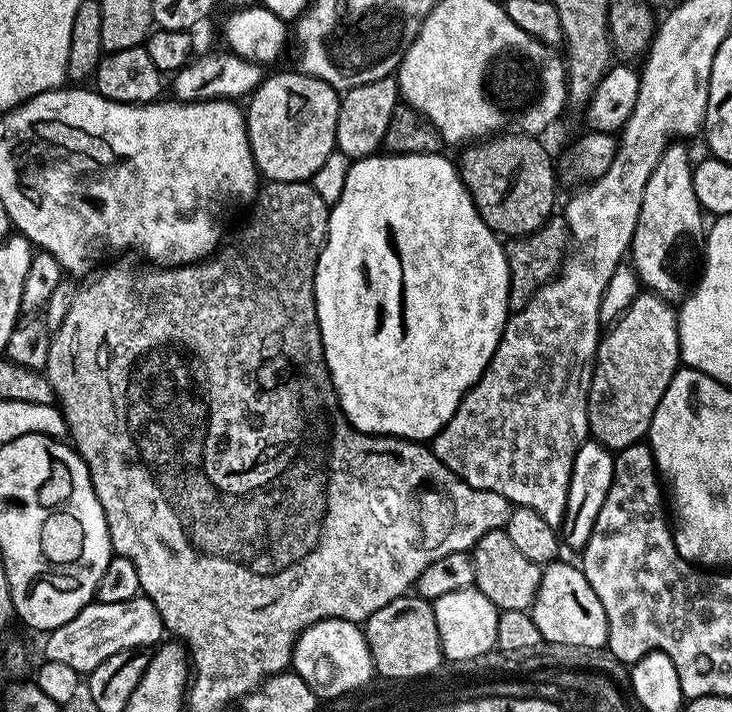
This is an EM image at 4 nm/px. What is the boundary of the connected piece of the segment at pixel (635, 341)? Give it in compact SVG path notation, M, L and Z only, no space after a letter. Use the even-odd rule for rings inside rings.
M644 290L601 335L600 345L596 347L596 359L592 366L592 381L588 391L588 431L595 443L609 450L619 450L641 443L647 437L654 410L658 402L662 402L662 394L666 394L670 378L682 364L677 319L677 309L669 301Z

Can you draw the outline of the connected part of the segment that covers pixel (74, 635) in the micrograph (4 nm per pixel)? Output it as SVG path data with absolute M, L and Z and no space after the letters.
M137 594L133 600L87 604L82 611L66 626L58 626L47 633L44 644L44 656L54 662L62 662L75 672L91 674L106 658L118 654L127 648L147 649L148 644L156 646L161 643L166 629L154 602L143 594Z

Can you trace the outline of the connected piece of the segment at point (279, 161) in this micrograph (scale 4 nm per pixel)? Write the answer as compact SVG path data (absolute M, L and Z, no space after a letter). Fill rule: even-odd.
M299 70L271 73L260 81L247 104L250 146L256 171L265 181L311 181L322 162L336 151L340 96L326 82Z

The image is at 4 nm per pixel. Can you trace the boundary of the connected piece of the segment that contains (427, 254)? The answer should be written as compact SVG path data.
M377 154L375 156L367 156L361 160L353 160L348 165L348 173L346 174L346 186L342 186L342 198L338 198L336 204L331 205L328 213L328 240L324 244L322 254L318 258L318 266L316 267L316 277L314 278L314 290L316 291L316 313L318 314L318 322L320 323L320 333L322 334L322 346L324 347L324 357L326 358L326 366L330 370L330 378L334 382L334 390L340 395L340 405L346 414L346 418L352 423L353 428L357 428L360 432L369 432L371 436L397 436L399 440L414 440L417 442L428 442L439 434L439 432L447 426L450 418L454 418L454 414L458 410L460 401L475 384L480 381L482 374L486 370L486 366L490 362L490 358L494 358L494 350L498 346L498 342L504 333L504 323L508 321L510 309L508 307L508 254L505 245L502 243L501 237L492 232L488 228L487 223L479 216L478 210L472 201L471 195L468 193L464 185L463 178L460 177L457 165L452 164L444 157L444 154L434 156L398 156L395 154Z

